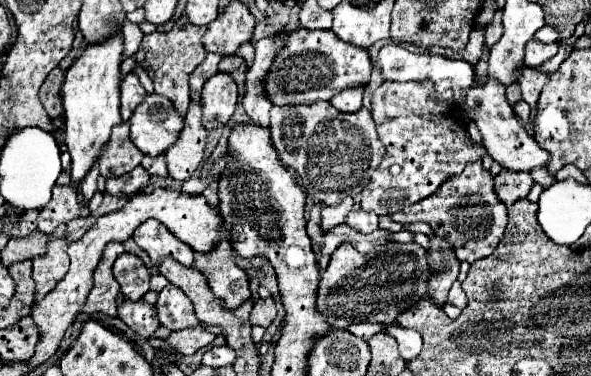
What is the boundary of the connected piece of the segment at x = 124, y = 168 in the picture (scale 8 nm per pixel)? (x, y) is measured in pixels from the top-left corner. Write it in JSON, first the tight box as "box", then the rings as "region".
{"box":[99,122,144,178],"region":[[[121,122],[119,126],[115,126],[111,140],[107,142],[99,158],[101,176],[111,178],[111,176],[127,174],[141,164],[143,157],[144,154],[135,150],[135,146],[129,140],[129,122]]]}

